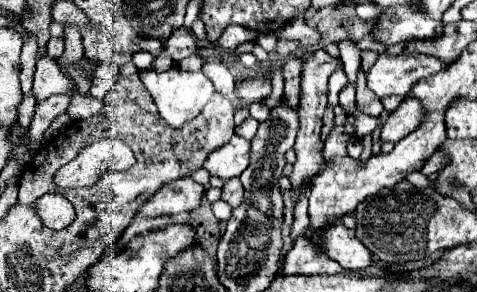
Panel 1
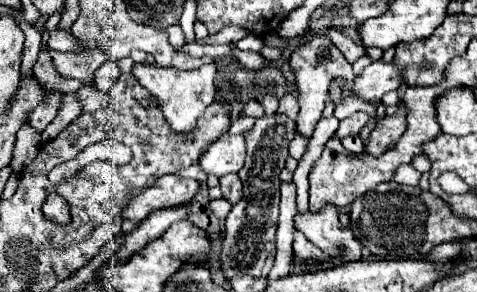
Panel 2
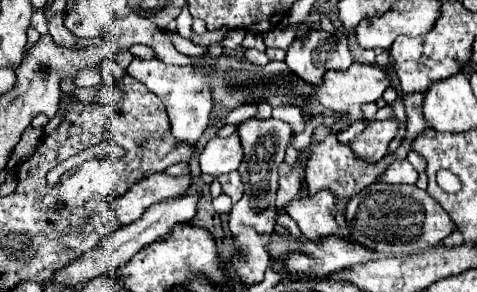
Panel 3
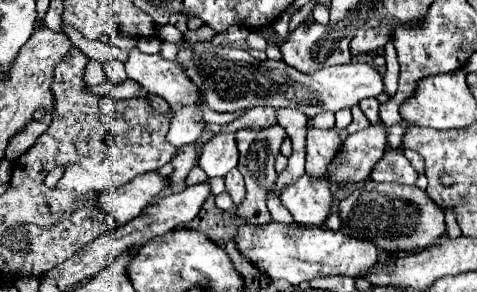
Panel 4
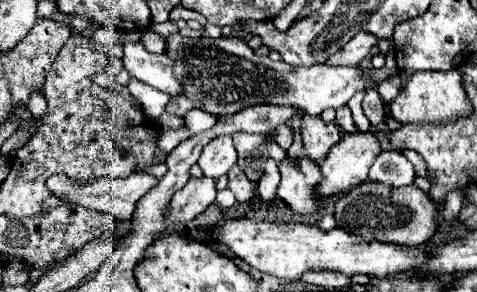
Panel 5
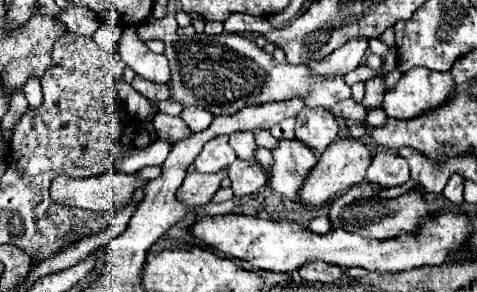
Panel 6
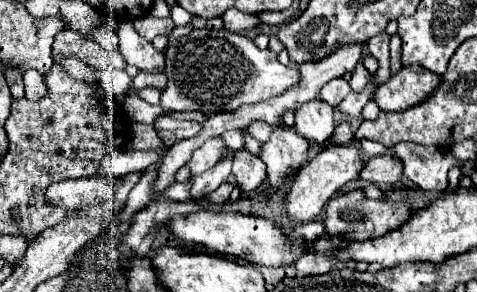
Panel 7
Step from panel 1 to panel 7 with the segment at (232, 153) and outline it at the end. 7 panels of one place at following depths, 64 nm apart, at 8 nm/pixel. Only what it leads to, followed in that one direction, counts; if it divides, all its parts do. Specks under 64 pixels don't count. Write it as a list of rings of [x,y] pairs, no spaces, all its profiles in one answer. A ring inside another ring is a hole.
[[[212,138],[208,140],[202,148],[198,148],[192,156],[192,160],[188,162],[188,166],[192,168],[192,176],[198,176],[202,172],[206,172],[208,168],[216,166],[216,162],[220,162],[222,154],[226,152],[226,144],[222,138]]]

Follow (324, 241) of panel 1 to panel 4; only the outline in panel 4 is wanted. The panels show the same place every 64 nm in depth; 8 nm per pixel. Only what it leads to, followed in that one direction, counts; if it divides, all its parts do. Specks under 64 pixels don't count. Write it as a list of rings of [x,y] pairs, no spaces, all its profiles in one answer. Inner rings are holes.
[[[304,174],[296,184],[284,188],[280,200],[298,226],[322,228],[330,216],[332,192],[328,182],[314,182]]]

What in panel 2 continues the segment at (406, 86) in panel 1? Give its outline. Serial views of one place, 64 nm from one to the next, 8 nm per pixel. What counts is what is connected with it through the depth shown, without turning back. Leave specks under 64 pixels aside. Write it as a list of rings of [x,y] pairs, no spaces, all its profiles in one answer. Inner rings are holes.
[[[372,62],[364,68],[362,76],[354,82],[354,96],[358,98],[382,98],[386,92],[404,86],[404,68],[396,68],[394,62]]]

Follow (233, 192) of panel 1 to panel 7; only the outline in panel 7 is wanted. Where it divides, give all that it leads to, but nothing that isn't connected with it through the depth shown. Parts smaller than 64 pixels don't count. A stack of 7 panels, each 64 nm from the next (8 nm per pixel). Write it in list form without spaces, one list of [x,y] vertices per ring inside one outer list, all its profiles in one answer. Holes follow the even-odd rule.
[[[246,150],[234,154],[232,174],[236,176],[236,184],[242,192],[254,192],[266,182],[264,162]]]

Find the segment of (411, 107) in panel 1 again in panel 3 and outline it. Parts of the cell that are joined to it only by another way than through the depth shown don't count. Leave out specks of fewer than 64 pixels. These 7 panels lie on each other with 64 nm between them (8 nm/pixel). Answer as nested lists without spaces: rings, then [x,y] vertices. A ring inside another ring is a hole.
[[[384,120],[366,126],[366,130],[350,144],[358,158],[368,162],[378,162],[388,154],[388,144],[398,134],[400,122],[398,120]]]

